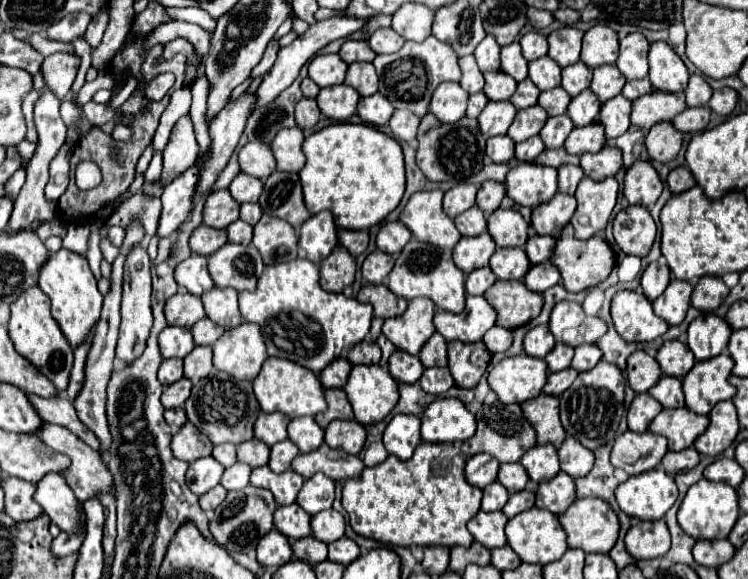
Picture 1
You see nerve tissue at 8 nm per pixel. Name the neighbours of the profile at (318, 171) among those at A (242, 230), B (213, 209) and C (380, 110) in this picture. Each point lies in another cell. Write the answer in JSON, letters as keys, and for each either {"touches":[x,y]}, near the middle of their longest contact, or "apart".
{"A":"apart","B":"apart","C":{"touches":[370,125]}}

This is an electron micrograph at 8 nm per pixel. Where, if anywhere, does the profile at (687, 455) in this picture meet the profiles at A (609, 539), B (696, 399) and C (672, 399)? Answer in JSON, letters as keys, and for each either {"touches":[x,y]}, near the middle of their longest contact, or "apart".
{"A":"apart","B":"apart","C":"apart"}

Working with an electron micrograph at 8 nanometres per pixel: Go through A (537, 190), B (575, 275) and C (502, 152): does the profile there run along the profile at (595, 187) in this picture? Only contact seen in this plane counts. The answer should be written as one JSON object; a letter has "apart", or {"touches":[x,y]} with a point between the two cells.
{"A":"apart","B":{"touches":[581,238]},"C":"apart"}

